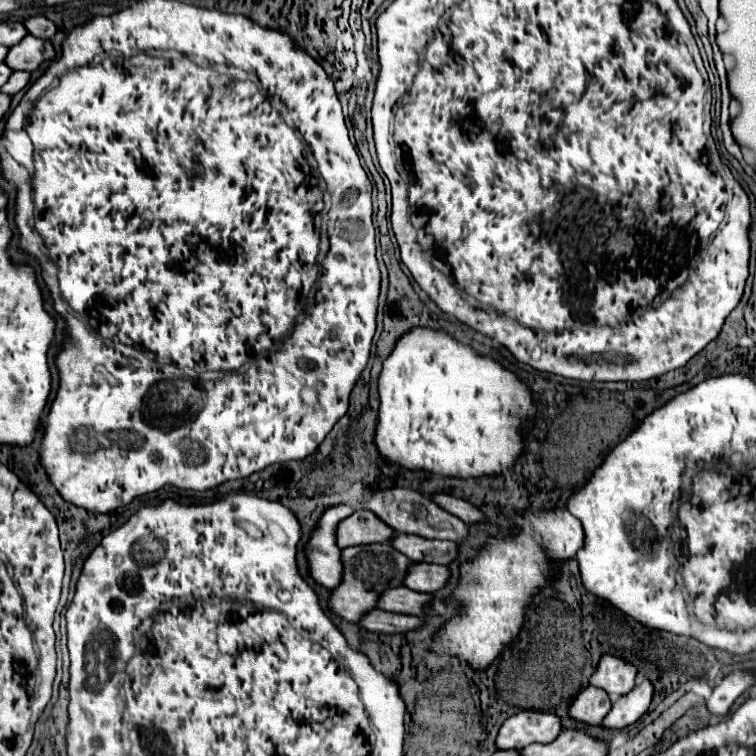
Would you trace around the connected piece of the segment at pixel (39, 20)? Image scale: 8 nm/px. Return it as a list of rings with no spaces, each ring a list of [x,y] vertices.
[[[44,16],[28,18],[28,20],[24,22],[24,26],[28,28],[28,32],[30,32],[32,36],[36,36],[36,38],[44,38],[44,40],[50,40],[50,38],[58,32],[58,26],[56,26],[52,20],[44,18]]]

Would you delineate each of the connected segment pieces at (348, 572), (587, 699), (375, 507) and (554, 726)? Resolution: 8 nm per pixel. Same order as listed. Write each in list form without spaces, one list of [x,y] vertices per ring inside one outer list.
[[[390,542],[350,546],[350,548],[342,550],[342,558],[344,558],[344,580],[332,592],[330,606],[336,614],[340,614],[342,618],[346,618],[350,622],[356,622],[356,618],[362,618],[362,614],[366,614],[368,610],[376,610],[380,594],[384,594],[384,590],[404,586],[402,576],[408,574],[410,566],[416,564],[414,560],[410,560],[408,556],[404,556],[396,548],[392,548]]]
[[[588,686],[572,702],[570,716],[592,726],[592,724],[600,724],[604,716],[610,712],[610,708],[612,708],[612,702],[608,692],[596,686]]]
[[[406,488],[380,490],[364,504],[364,508],[372,510],[380,520],[384,520],[396,532],[408,532],[408,534],[430,538],[430,540],[434,538],[434,540],[452,540],[452,542],[464,542],[468,538],[466,526],[460,518],[444,512],[444,508],[440,508],[434,500],[414,490],[406,490]]]
[[[524,710],[510,716],[496,738],[498,750],[522,750],[532,742],[552,742],[562,732],[562,718],[548,712]]]

